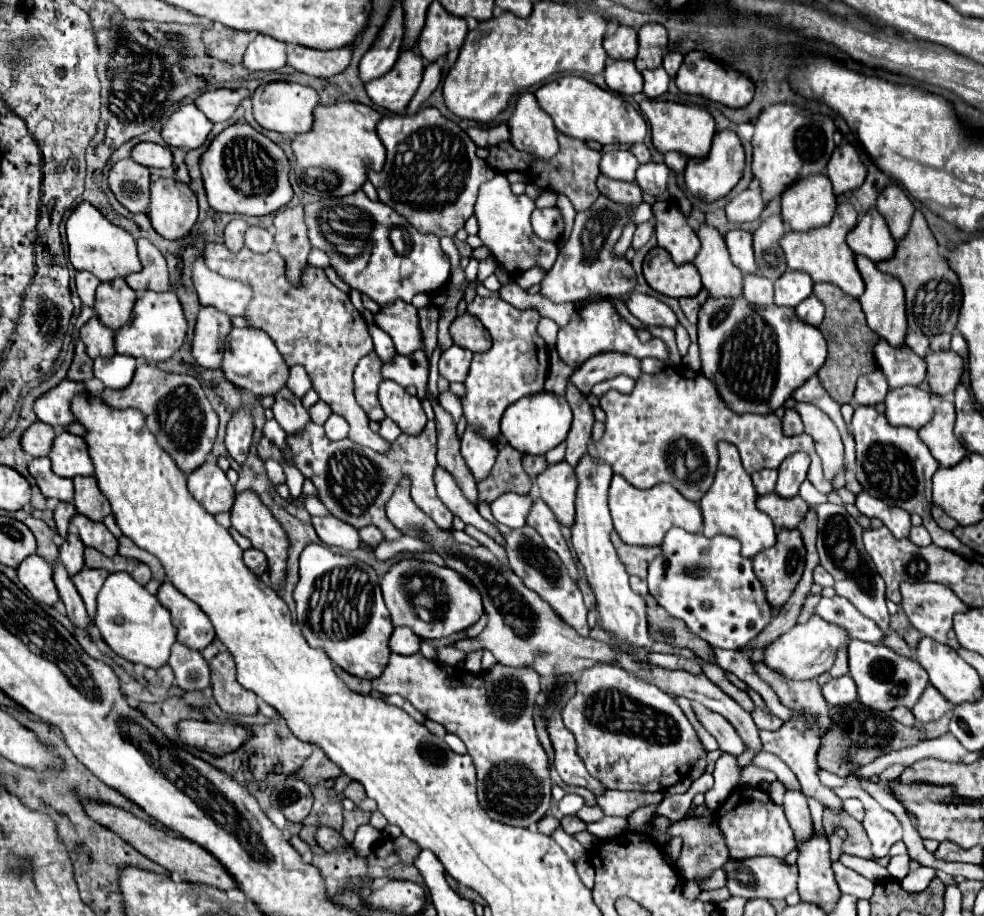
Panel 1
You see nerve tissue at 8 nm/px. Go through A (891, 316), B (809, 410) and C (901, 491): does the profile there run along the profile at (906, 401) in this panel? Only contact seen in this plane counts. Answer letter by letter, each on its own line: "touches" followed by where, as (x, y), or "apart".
A: apart
B: apart
C: touches (898, 426)

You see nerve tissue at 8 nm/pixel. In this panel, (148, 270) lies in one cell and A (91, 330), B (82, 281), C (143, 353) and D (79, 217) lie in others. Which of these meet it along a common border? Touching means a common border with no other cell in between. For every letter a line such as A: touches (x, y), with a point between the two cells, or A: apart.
A: apart
B: apart
C: touches (153, 290)
D: touches (139, 261)

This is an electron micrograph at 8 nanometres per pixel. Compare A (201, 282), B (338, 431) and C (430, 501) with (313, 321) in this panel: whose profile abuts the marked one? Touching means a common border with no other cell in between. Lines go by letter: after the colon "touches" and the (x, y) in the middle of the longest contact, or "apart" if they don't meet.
A: touches (230, 279)
B: touches (345, 421)
C: touches (369, 447)

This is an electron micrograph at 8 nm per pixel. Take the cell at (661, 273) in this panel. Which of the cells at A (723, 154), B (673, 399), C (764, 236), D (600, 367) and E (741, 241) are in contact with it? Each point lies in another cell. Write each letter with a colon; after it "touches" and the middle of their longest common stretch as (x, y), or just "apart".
A: apart
B: apart
C: apart
D: apart
E: apart

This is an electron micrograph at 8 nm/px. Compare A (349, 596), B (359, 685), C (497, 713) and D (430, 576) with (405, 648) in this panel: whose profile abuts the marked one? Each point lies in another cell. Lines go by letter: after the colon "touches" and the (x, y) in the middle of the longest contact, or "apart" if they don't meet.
A: touches (389, 640)
B: apart
C: touches (405, 655)
D: touches (409, 629)

